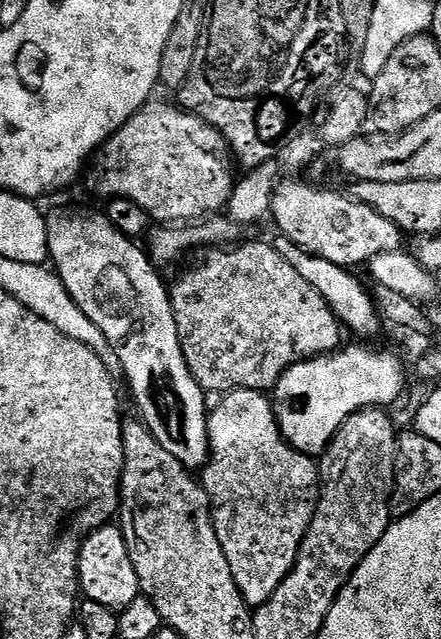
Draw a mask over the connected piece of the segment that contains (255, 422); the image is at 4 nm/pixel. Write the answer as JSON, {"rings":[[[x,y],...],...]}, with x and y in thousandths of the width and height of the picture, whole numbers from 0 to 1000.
{"rings":[[[524,610],[510,618],[512,623],[494,635],[494,643],[483,643],[476,653],[476,678],[481,681],[481,709],[476,721],[465,731],[463,759],[467,770],[476,776],[476,790],[485,806],[485,825],[508,858],[508,870],[517,870],[517,883],[526,889],[526,901],[553,933],[560,948],[583,951],[608,942],[635,914],[667,892],[667,884],[676,879],[676,865],[685,856],[685,848],[694,844],[694,836],[703,829],[703,822],[712,814],[712,803],[721,798],[721,782],[730,776],[732,750],[726,746],[726,729],[701,710],[685,710],[669,698],[660,698],[639,679],[639,671],[630,662],[630,643],[615,624],[592,610]]]}

